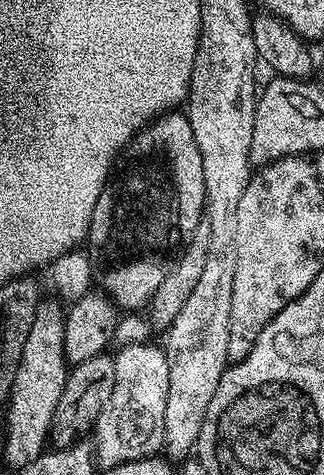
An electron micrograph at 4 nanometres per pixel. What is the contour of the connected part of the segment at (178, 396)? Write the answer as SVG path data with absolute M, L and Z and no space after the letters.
M217 257L208 258L194 289L187 296L174 322L166 330L166 342L162 346L164 357L167 360L167 394L163 423L164 448L166 452L180 456L179 458L189 455L195 449L198 434L201 432L202 420L206 410L209 409L210 399L214 398L214 391L218 388L221 375L228 367L228 355L231 353L228 340L232 308L232 270L228 268L227 261L223 257Z

